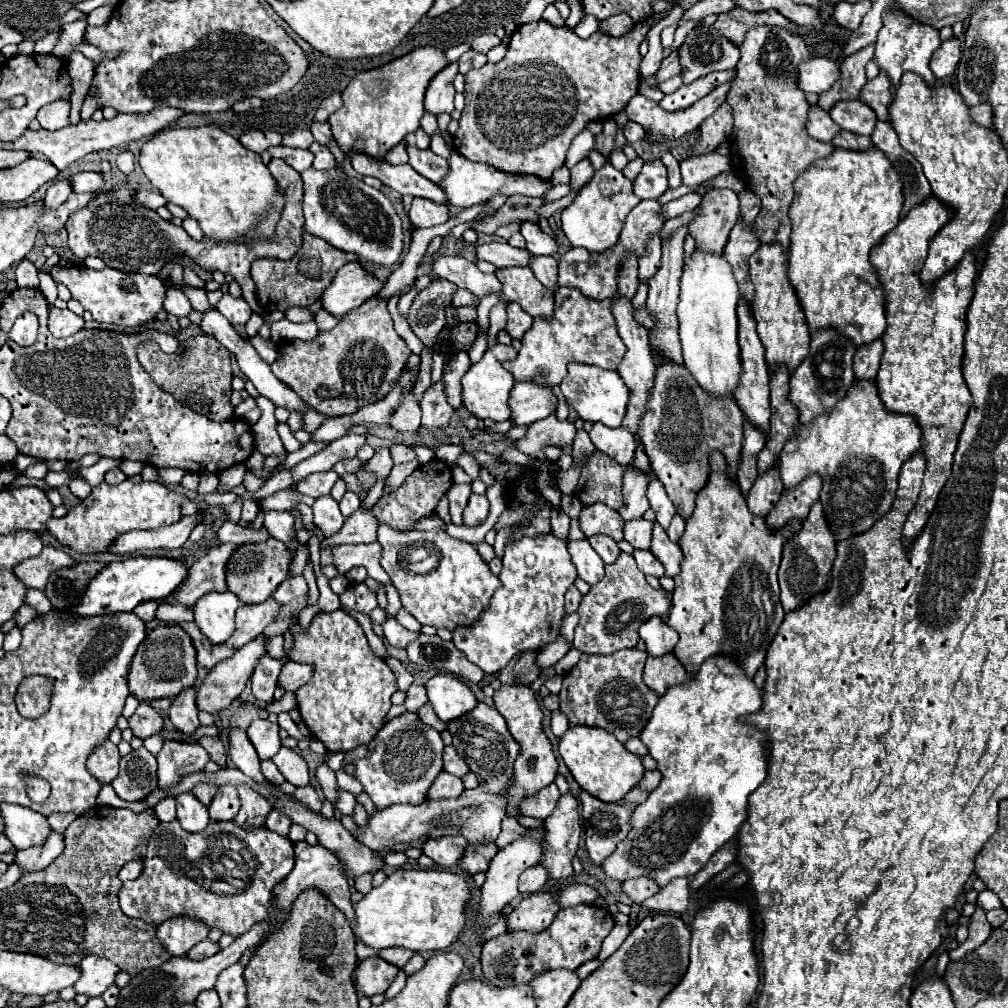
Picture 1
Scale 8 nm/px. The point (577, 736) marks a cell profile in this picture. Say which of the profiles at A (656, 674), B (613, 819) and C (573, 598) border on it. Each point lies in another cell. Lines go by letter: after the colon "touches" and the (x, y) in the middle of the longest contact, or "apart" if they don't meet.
A: apart
B: touches (598, 798)
C: apart

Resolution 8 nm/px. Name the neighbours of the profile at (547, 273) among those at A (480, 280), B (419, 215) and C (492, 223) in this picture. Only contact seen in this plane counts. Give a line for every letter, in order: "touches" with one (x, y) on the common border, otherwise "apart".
A: apart
B: apart
C: apart

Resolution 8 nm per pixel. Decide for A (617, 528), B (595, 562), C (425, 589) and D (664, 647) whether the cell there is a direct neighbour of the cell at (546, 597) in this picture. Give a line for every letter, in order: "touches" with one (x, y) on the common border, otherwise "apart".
A: apart
B: touches (571, 559)
C: touches (482, 610)
D: apart

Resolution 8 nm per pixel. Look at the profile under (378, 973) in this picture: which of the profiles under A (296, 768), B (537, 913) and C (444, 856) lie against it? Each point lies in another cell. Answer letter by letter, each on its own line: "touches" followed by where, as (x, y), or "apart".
A: apart
B: apart
C: apart

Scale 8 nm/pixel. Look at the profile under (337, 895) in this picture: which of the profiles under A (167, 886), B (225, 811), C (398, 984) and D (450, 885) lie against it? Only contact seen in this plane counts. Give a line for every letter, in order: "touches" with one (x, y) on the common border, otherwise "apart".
A: touches (284, 878)
B: apart
C: apart
D: touches (352, 913)

